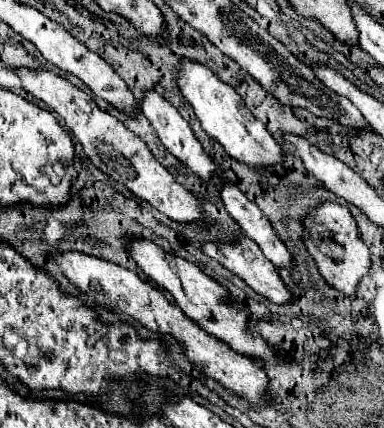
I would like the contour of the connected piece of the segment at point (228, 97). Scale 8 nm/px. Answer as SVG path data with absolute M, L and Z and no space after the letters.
M181 59L179 69L175 71L175 83L181 91L181 95L187 99L187 103L195 109L197 119L201 121L203 131L219 141L227 155L231 155L237 161L243 161L247 165L265 165L281 161L281 145L269 135L265 125L251 115L251 111L245 107L243 99L235 93L235 89L227 83L223 83L217 75L213 75L205 65Z

